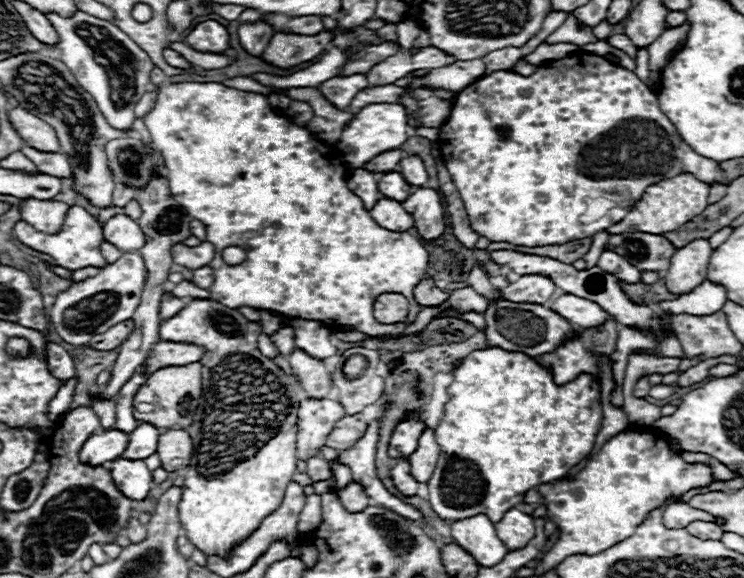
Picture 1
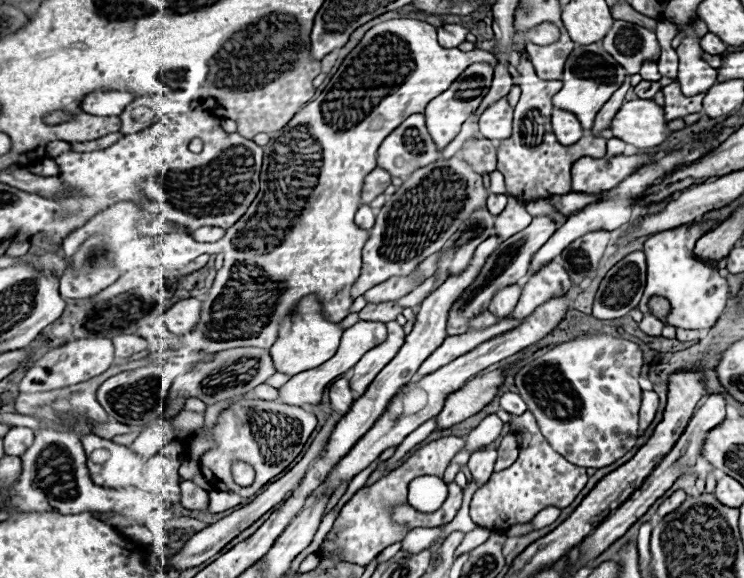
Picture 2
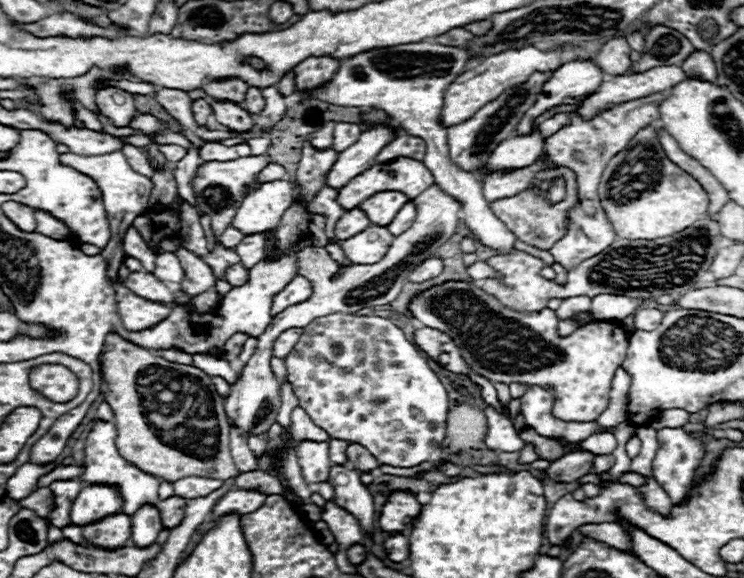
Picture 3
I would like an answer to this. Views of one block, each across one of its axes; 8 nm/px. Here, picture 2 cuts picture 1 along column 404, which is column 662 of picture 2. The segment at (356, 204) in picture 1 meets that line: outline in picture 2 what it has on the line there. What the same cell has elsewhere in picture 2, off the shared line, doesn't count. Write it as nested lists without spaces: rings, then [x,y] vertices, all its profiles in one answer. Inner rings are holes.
[[[712,224],[704,226],[678,226],[674,230],[658,232],[652,238],[646,240],[644,244],[644,254],[648,262],[648,276],[646,276],[646,290],[644,296],[638,304],[638,308],[644,314],[644,320],[640,322],[640,330],[650,334],[650,336],[660,336],[664,322],[656,318],[648,310],[648,300],[652,296],[662,296],[670,302],[670,314],[666,316],[666,322],[676,326],[676,328],[686,328],[686,330],[702,330],[702,328],[712,328],[716,320],[720,318],[726,300],[728,300],[728,282],[726,278],[720,276],[716,262],[714,264],[702,264],[694,256],[694,244],[696,240],[710,232]]]

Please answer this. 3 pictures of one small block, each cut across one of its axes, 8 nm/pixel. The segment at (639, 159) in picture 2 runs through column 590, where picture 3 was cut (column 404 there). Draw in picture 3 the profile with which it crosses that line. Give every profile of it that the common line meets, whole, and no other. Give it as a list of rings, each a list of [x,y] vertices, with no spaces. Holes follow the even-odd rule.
[[[398,158],[394,162],[386,162],[386,164],[376,164],[370,170],[358,174],[358,178],[352,178],[346,186],[342,186],[342,190],[338,192],[338,204],[346,210],[358,208],[366,198],[370,198],[376,192],[386,192],[386,190],[394,190],[394,192],[402,192],[406,194],[410,200],[416,198],[418,194],[422,194],[428,186],[434,184],[434,178],[430,174],[430,170],[426,170],[426,166],[422,162],[414,162],[410,158]]]

